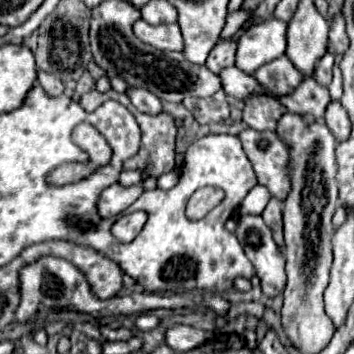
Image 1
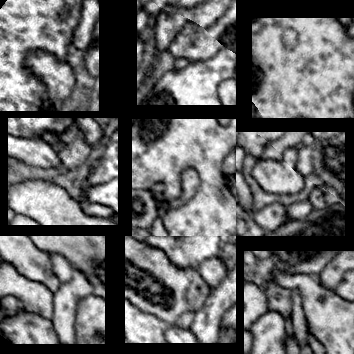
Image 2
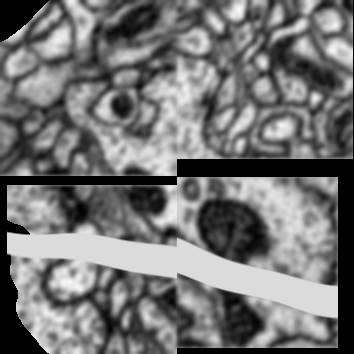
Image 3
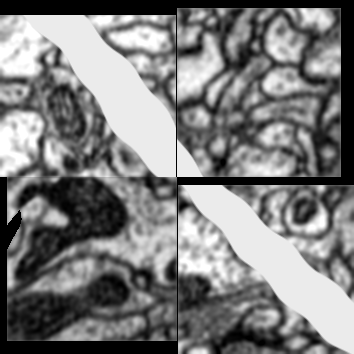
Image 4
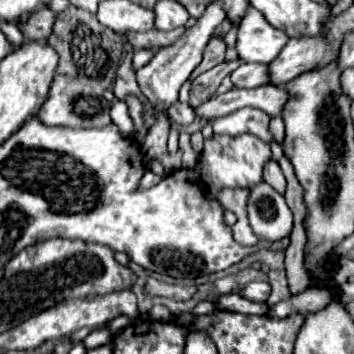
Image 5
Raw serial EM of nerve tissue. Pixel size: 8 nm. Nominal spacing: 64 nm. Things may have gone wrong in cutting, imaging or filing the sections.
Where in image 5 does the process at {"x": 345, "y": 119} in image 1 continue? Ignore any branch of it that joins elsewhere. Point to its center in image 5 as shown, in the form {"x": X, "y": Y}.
{"x": 352, "y": 52}

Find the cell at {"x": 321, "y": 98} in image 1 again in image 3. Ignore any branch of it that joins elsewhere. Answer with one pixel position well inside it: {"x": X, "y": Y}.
{"x": 231, "y": 1}

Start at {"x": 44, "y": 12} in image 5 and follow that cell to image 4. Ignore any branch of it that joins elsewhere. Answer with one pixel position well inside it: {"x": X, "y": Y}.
{"x": 11, "y": 95}

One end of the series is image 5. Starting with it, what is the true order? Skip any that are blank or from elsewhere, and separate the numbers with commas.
5, 4, 3, 2, 1

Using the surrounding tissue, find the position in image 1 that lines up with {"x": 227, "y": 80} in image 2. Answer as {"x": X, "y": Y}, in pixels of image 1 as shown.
{"x": 116, "y": 233}

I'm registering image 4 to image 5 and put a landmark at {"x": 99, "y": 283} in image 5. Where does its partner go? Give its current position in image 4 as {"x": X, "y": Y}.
{"x": 117, "y": 311}

